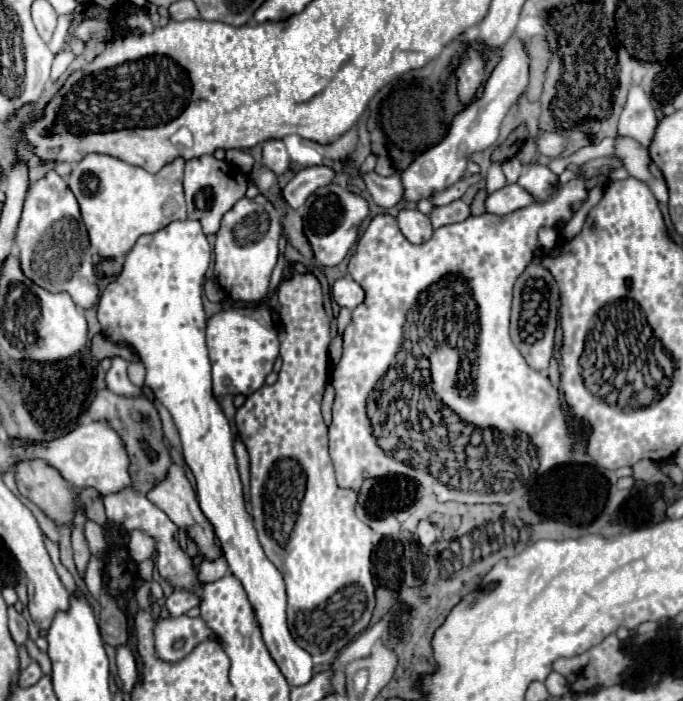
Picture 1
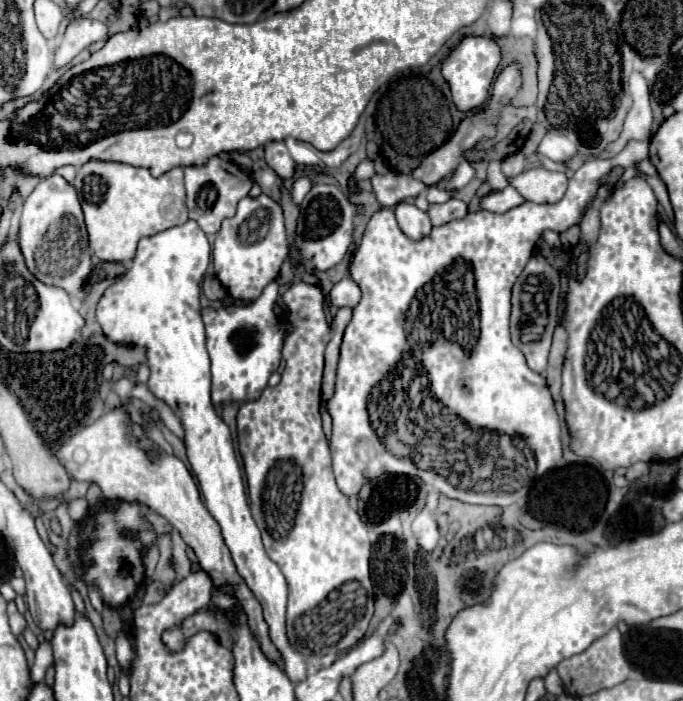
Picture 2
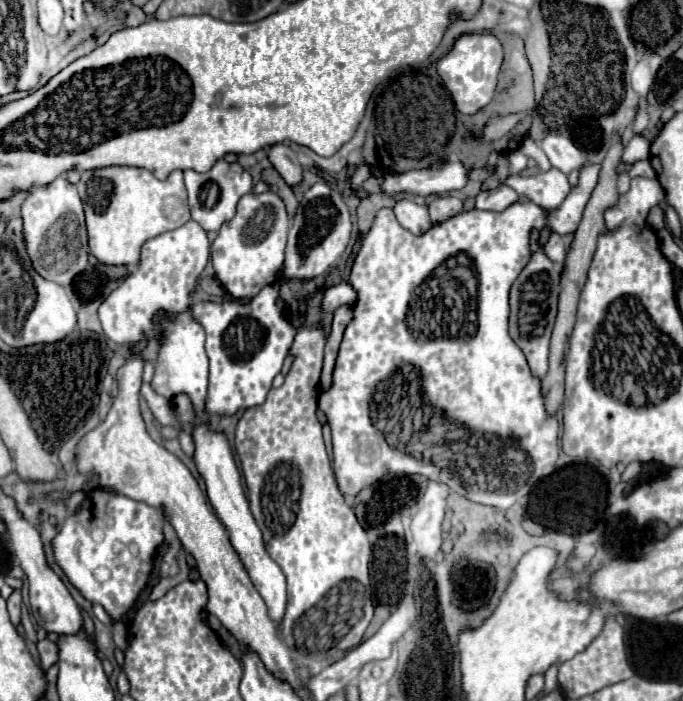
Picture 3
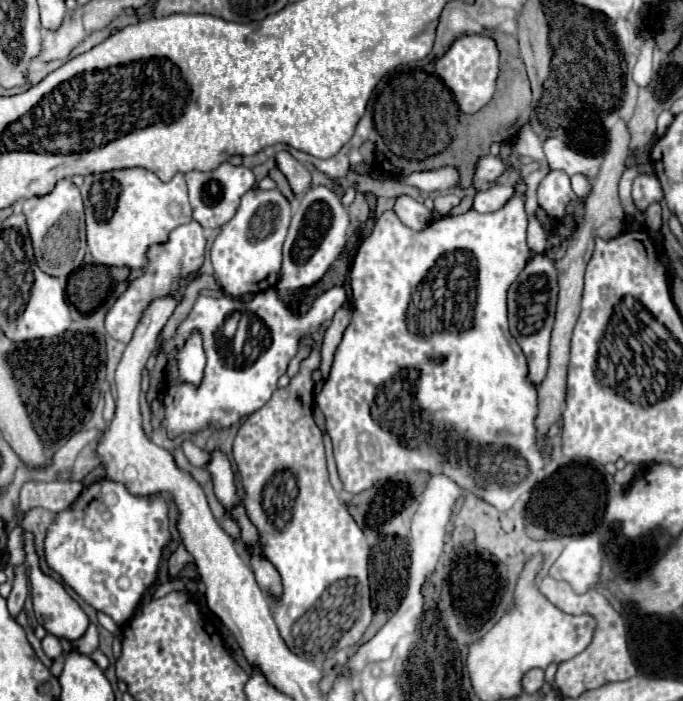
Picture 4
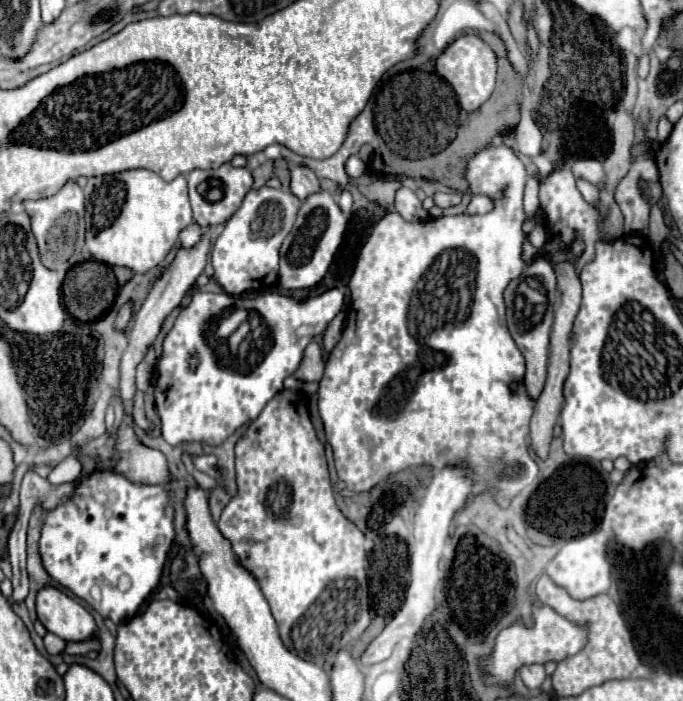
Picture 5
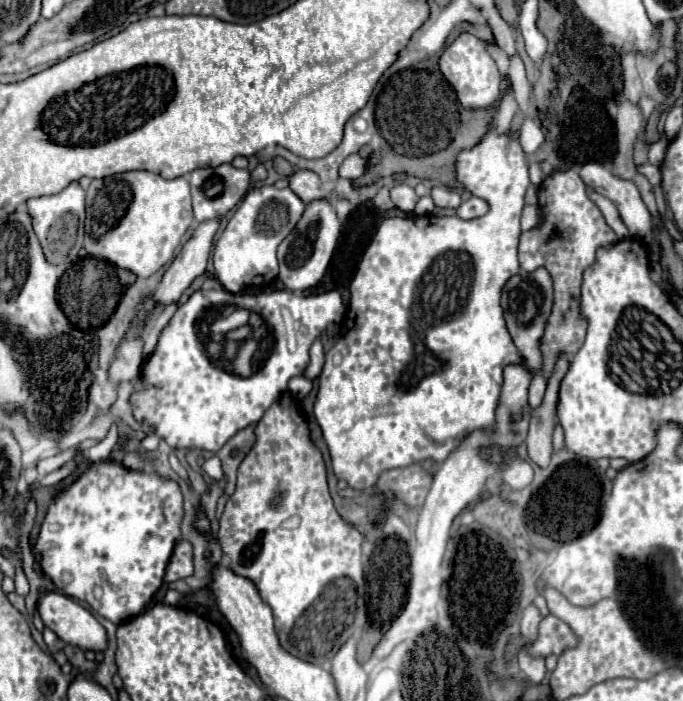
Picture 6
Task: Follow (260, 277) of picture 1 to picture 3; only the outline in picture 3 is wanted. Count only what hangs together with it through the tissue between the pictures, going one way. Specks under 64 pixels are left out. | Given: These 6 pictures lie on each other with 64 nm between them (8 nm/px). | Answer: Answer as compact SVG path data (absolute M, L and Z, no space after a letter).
M272 192L262 194L246 194L238 202L238 212L232 220L224 222L216 240L212 242L212 264L216 270L216 278L222 282L224 290L234 298L248 298L252 300L264 286L274 284L280 276L280 270L284 266L284 252L286 252L286 240L288 240L288 216L284 202Z

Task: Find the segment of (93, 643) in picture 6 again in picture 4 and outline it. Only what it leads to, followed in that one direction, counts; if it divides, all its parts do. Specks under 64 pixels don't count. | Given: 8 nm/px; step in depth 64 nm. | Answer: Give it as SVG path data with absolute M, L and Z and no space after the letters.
M24 530L22 534L24 538L24 556L26 556L26 568L28 568L28 580L32 586L32 604L34 604L34 614L38 624L42 624L50 634L58 636L58 638L66 638L66 640L78 640L88 626L88 616L84 614L84 610L78 606L76 600L72 600L72 596L66 592L66 588L62 586L62 582L54 580L52 576L44 574L40 568L40 556L36 552L36 544L34 544L34 534Z

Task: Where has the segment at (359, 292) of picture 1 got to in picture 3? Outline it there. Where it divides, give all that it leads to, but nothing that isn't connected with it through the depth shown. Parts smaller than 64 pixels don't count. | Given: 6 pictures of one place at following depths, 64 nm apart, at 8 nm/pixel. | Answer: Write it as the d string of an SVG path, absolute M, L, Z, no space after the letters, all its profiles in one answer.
M340 282L340 284L336 284L336 286L332 286L332 288L326 290L324 300L322 300L322 308L334 312L340 306L354 306L356 298L358 298L358 294L352 288L352 284Z

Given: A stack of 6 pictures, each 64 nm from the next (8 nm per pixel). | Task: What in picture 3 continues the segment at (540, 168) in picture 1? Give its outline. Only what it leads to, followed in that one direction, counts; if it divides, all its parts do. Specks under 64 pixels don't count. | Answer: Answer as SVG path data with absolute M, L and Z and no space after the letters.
M550 168L548 172L536 172L536 174L518 174L508 176L506 186L514 188L520 196L526 200L542 206L542 208L556 208L566 198L570 184L568 176L556 168Z

